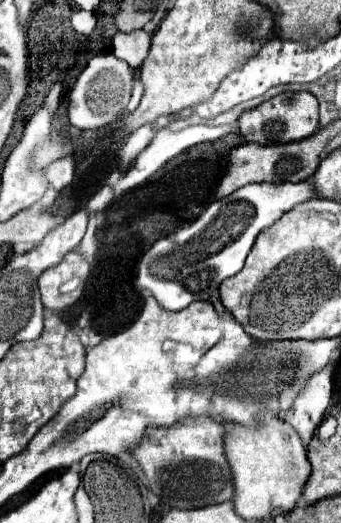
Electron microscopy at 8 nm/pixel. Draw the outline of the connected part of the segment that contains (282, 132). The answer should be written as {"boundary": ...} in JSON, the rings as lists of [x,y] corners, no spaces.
{"boundary":[[[285,92],[279,94],[263,104],[259,104],[253,110],[247,110],[239,116],[239,134],[245,142],[257,142],[263,146],[271,144],[287,144],[297,142],[307,136],[311,136],[317,128],[319,110],[317,110],[317,98],[311,92]]]}

